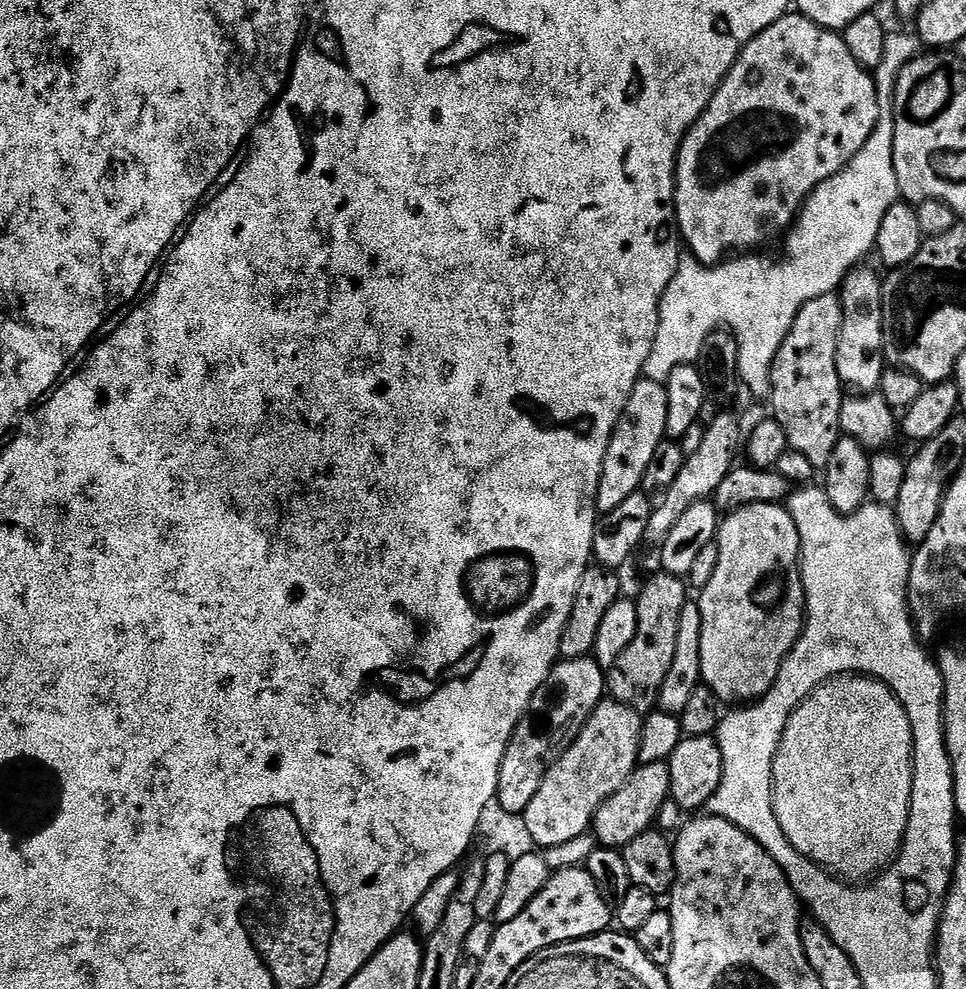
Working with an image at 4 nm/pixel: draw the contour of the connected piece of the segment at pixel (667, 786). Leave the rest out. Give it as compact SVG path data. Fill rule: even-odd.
M667 763L644 764L637 767L624 787L600 807L594 821L594 835L603 847L622 850L634 838L649 831L665 811L672 794L672 775ZM657 815L657 818L656 818Z

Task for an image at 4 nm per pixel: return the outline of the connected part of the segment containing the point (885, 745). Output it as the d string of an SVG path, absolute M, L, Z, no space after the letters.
M845 674L835 680L829 680L827 684L821 684L812 695L807 696L782 729L784 737L776 755L772 774L774 777L776 817L786 834L786 838L790 838L792 845L803 856L810 858L815 864L837 877L847 878L852 882L864 882L867 881L864 880L867 876L873 875L872 877L875 877L877 874L883 873L900 854L900 846L904 842L904 835L908 829L908 819L912 813L912 787L916 773L914 763L916 743L912 733L912 723L908 717L908 711L904 708L904 703L892 693L892 689L888 685L880 683L875 678L869 678L863 674Z

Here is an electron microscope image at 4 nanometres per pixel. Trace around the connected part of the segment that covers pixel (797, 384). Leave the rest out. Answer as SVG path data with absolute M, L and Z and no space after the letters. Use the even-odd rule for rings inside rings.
M839 295L819 296L806 302L806 306L798 310L794 326L790 326L772 370L771 415L782 426L782 430L786 430L789 449L814 462L817 470L827 469L830 458L834 458L834 448L842 437L842 402L846 388L838 374L838 338L843 317Z

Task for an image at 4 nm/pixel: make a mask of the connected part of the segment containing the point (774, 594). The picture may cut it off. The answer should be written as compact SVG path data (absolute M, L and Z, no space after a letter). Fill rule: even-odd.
M751 504L737 512L729 512L723 517L720 531L716 538L718 546L718 567L714 570L714 578L706 582L704 588L699 589L698 603L702 614L702 646L700 647L700 678L701 681L718 698L725 702L755 702L765 696L774 686L778 674L782 670L782 662L792 652L792 647L800 641L800 633L804 630L806 619L806 605L804 603L804 579L800 573L800 535L794 518L788 513L784 504Z

